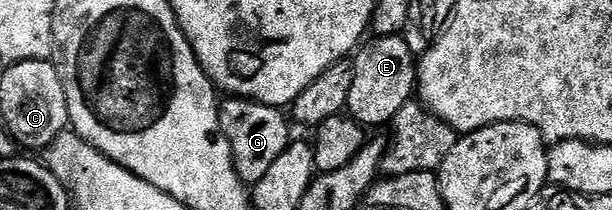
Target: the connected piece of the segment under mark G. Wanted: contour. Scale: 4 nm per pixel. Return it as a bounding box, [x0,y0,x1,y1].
[218,96,292,188]

